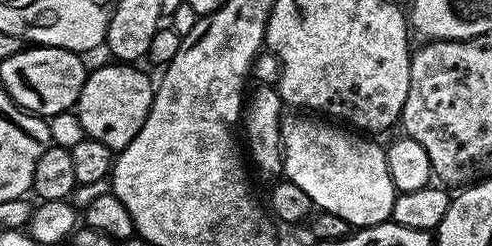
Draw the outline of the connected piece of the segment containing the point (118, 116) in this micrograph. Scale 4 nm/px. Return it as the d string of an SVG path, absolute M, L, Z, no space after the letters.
M110 63L111 65L103 65L100 69L92 68L88 72L85 83L81 87L81 95L79 96L79 104L77 112L81 119L81 127L84 134L92 137L95 141L105 143L105 147L109 147L112 151L118 151L125 148L130 141L137 135L137 131L141 131L141 127L145 123L145 119L151 110L151 104L155 98L156 86L150 81L145 74L131 63Z

